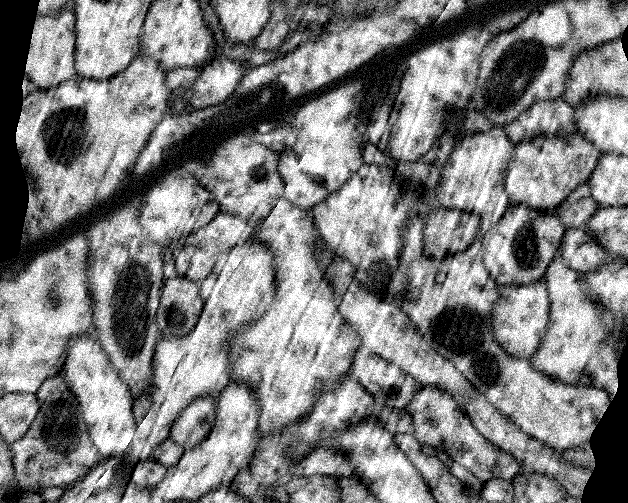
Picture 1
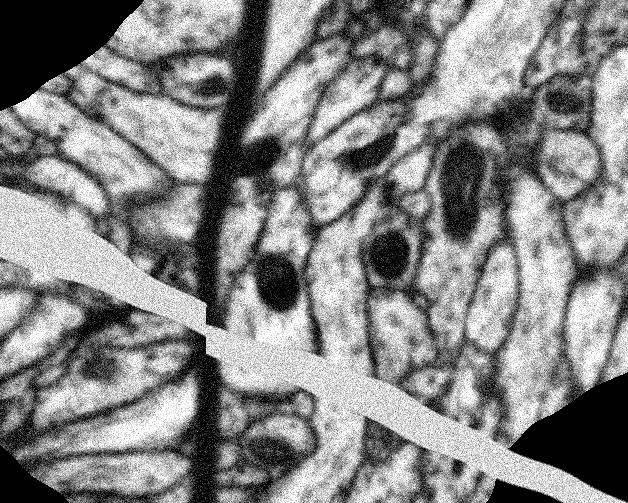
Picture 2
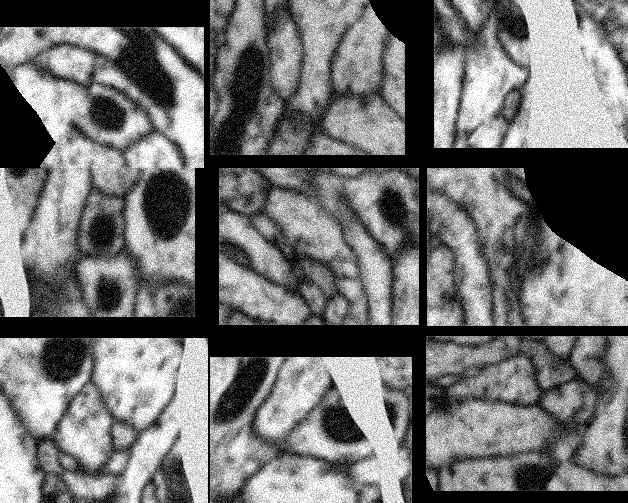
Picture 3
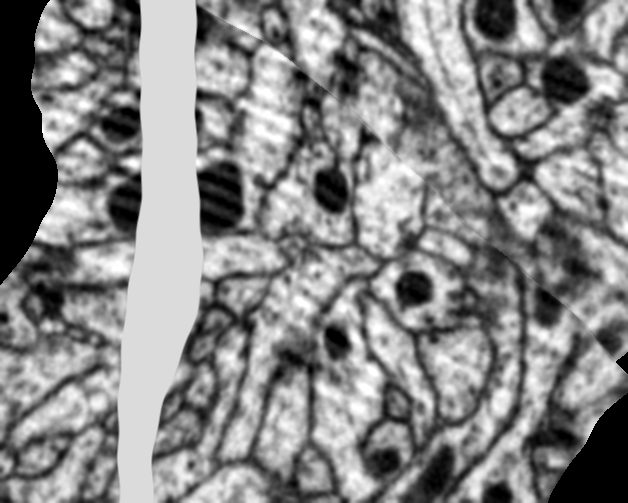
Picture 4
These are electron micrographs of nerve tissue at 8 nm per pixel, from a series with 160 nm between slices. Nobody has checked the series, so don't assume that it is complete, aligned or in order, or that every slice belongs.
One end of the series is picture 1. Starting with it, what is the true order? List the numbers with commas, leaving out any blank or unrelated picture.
1, 4, 3, 2

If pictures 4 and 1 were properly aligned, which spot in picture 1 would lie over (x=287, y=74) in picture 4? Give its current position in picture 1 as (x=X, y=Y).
(x=472, y=145)

